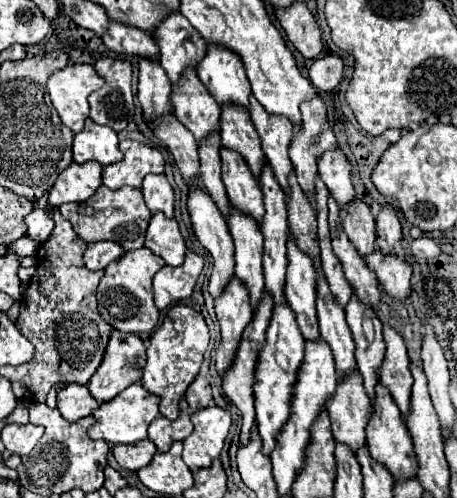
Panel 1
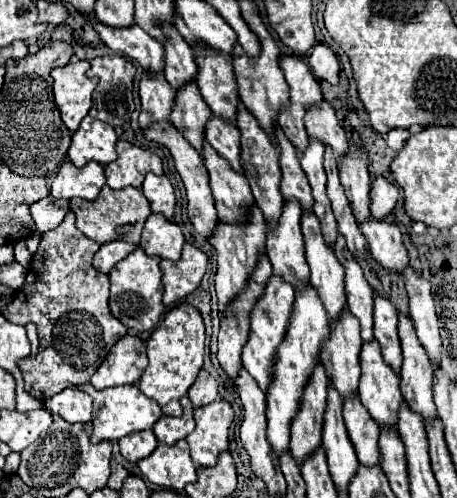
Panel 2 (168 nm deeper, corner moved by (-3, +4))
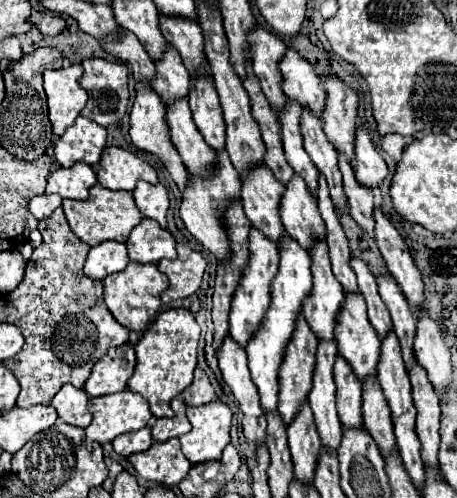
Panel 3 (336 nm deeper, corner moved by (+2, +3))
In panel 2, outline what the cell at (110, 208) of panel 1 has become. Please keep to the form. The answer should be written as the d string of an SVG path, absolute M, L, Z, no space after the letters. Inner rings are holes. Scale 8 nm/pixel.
M103 186L99 196L89 202L83 198L73 198L71 202L71 210L77 216L77 228L91 240L95 240L97 244L105 244L105 242L113 242L113 240L123 240L129 244L139 244L141 240L141 232L145 226L147 216L151 214L149 202L145 200L141 188L123 188L123 190L113 190L109 186Z

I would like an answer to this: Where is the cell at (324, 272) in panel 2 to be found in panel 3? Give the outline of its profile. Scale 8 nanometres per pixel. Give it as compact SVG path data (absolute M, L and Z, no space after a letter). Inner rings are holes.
M294 173L286 183L286 191L278 203L284 229L306 249L316 237L324 237L324 221L316 209L316 197L308 193L308 185Z

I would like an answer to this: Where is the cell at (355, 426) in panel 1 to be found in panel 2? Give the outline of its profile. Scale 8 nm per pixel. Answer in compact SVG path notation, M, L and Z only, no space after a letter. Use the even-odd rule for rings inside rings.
M345 308L345 316L337 320L337 324L331 322L333 336L329 338L329 344L325 344L323 352L323 368L327 372L327 378L331 386L339 392L341 400L357 396L357 384L361 376L361 336L359 336L359 324L357 318L351 316Z

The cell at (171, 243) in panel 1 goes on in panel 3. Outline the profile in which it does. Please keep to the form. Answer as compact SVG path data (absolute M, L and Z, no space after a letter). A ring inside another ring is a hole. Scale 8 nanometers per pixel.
M142 219L130 233L128 241L128 257L134 263L158 263L160 259L176 257L176 241L174 237L156 225L152 219Z

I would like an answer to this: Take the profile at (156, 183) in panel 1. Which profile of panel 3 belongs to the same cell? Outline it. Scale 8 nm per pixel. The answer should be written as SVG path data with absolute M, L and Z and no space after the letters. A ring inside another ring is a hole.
M140 181L134 189L134 201L142 213L142 217L158 221L166 227L166 211L168 211L168 191L164 185L150 185Z

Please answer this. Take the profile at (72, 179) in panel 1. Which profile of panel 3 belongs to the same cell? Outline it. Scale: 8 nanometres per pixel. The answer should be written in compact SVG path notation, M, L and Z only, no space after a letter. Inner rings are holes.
M80 161L70 169L56 169L48 177L46 193L58 193L66 199L86 199L92 185L96 185L96 173L90 165Z

